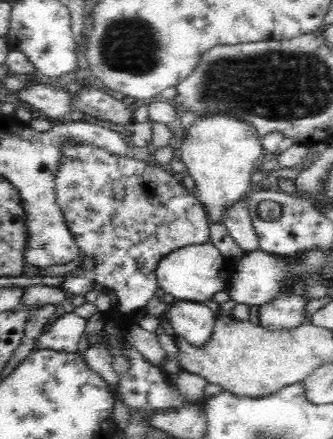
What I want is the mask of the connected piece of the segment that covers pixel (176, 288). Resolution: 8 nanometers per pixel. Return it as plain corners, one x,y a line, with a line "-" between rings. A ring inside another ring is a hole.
207,241
197,246
181,247
171,252
161,259
154,272
164,293
170,293
176,301
204,302
211,301
215,293
225,291
237,261
238,259
228,260
222,256
213,243

